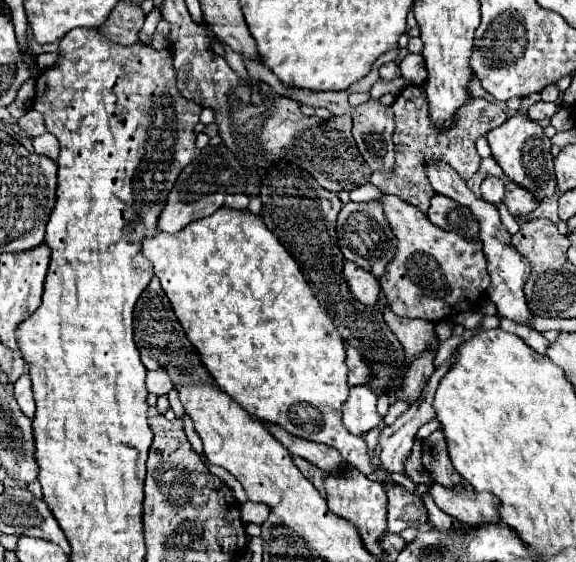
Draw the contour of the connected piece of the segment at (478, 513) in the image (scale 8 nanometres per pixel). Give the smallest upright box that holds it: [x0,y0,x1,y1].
[391,474,499,526]

